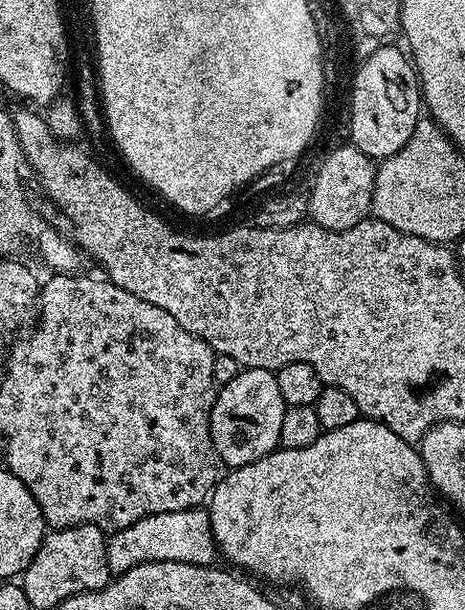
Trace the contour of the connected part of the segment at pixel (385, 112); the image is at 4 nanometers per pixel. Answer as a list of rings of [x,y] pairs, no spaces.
[[[383,49],[381,55],[373,59],[373,63],[366,66],[366,70],[359,73],[357,86],[357,140],[359,149],[365,156],[372,159],[392,157],[396,149],[405,147],[409,143],[409,135],[413,127],[417,127],[421,116],[421,86],[419,74],[413,68],[413,62],[408,57],[393,55],[391,49]]]

